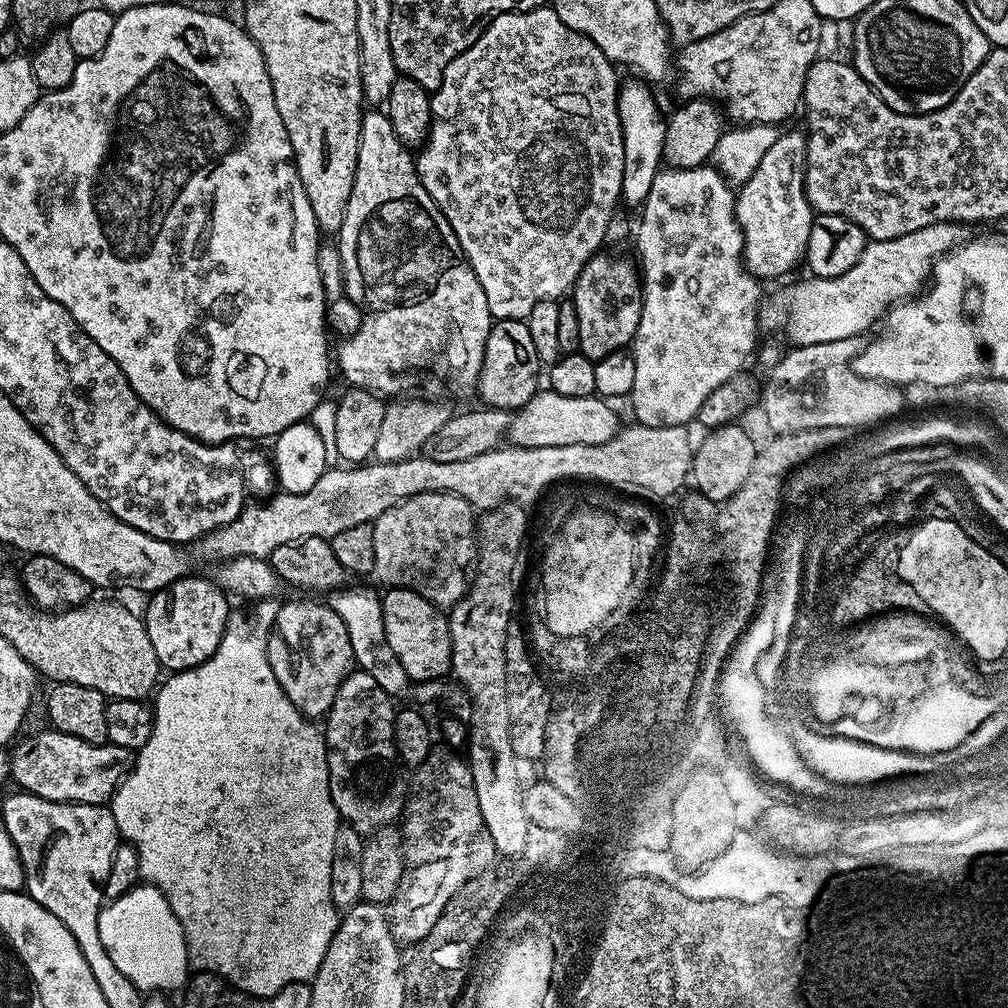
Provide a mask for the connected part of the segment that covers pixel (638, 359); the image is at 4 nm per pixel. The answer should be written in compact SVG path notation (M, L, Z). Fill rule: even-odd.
M661 167L639 212L636 248L640 251L638 267L645 306L630 345L634 358L634 386L630 393L632 412L635 419L646 426L688 426L695 421L702 402L706 402L722 382L737 375L748 355L757 351L761 281L744 265L744 232L736 220L736 192L719 168Z

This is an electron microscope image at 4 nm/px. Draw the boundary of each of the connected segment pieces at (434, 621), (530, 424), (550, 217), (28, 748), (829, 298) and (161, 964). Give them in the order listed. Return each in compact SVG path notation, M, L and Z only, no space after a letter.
M389 587L383 593L382 601L386 639L399 662L402 662L409 681L447 677L452 666L452 639L447 615L426 598L422 598L422 594L409 588Z
M537 390L510 416L511 443L517 448L538 446L570 446L571 444L604 444L614 438L622 427L620 416L607 399L593 394L582 398L569 398L551 390Z
M541 6L538 8L526 8L523 10L509 10L501 12L499 16L494 17L484 29L483 34L477 38L462 54L455 56L446 66L446 70L442 74L442 82L431 93L432 101L432 124L429 125L426 133L426 143L419 149L420 153L415 153L416 173L422 182L422 186L426 186L426 194L430 194L430 198L434 198L434 202L440 207L440 212L446 218L446 222L450 222L450 226L454 230L454 234L460 243L460 249L464 251L464 256L470 262L470 266L474 270L474 274L478 278L478 282L482 282L482 290L486 293L486 302L490 306L490 314L496 320L524 320L530 314L530 310L538 302L543 300L556 300L563 297L565 293L571 289L576 283L578 274L586 266L586 262L597 252L601 251L604 235L608 232L608 227L612 224L612 215L616 212L616 204L621 203L620 191L622 190L622 122L618 112L618 83L617 65L606 58L606 54L602 54L602 50L598 50L598 46L594 46L594 42L590 42L590 38L586 38L582 34L578 34L578 30L570 30L570 26L566 26L566 22L562 22L562 18L558 18L558 14L551 6Z
M47 731L36 732L25 740L17 739L11 745L15 787L54 802L104 804L130 766L129 749L107 742L84 741L70 733Z
M935 224L934 226L922 226L922 230L914 230L910 234L902 234L900 238L890 238L889 240L873 240L864 247L862 256L858 258L858 262L854 262L854 266L850 266L850 270L846 270L846 274L838 274L834 278L822 278L821 276L812 276L808 280L800 280L797 284L789 286L785 292L776 292L772 297L765 299L762 304L762 324L768 328L785 328L788 331L788 336L792 339L793 345L799 346L802 344L817 344L818 342L832 342L834 340L848 340L859 337L859 332L864 332L872 323L879 321L881 317L887 313L888 309L894 304L900 303L901 300L907 300L913 294L919 293L925 287L926 281L931 277L932 265L940 259L946 252L952 251L957 244L961 243L966 236L965 225L962 224Z
M140 882L108 901L97 915L96 929L110 962L145 993L179 993L190 979L188 947L164 895L152 884Z

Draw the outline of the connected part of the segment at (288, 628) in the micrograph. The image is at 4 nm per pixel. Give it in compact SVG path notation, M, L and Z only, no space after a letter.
M296 600L277 607L274 627L268 637L268 661L286 698L309 718L327 717L342 682L354 668L350 639L342 618L327 603L315 604L312 600Z

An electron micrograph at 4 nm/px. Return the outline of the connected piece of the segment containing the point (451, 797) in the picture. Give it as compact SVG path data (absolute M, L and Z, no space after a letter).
M436 746L426 762L418 765L415 772L416 780L414 776L402 817L402 843L406 865L404 881L400 883L400 891L390 905L392 933L404 946L414 945L426 938L426 934L434 930L438 918L442 918L446 906L462 890L462 886L485 875L491 869L488 867L498 860L494 838L490 836L490 830L486 828L486 822L482 818L482 806L478 804L478 794L467 759L447 746Z

